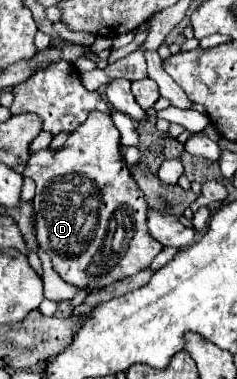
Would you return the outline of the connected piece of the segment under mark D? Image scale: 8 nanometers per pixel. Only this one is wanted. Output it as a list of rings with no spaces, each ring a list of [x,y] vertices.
[[[91,112],[91,116],[87,118],[87,122],[85,124],[81,124],[71,136],[69,136],[69,140],[65,142],[65,146],[63,148],[59,148],[59,150],[39,150],[39,152],[35,152],[35,154],[31,154],[31,158],[29,158],[29,162],[27,162],[27,168],[25,168],[25,176],[29,176],[29,178],[33,178],[35,182],[37,182],[37,194],[35,194],[35,212],[37,212],[37,242],[45,248],[45,252],[53,258],[53,268],[59,272],[59,276],[65,280],[65,282],[69,282],[69,284],[75,284],[75,286],[79,286],[79,288],[83,288],[83,286],[89,286],[89,288],[95,288],[95,290],[99,290],[99,288],[103,288],[103,286],[109,286],[109,284],[113,284],[113,282],[117,282],[117,280],[123,280],[123,278],[127,278],[127,276],[131,276],[131,274],[137,274],[139,270],[145,270],[151,262],[153,262],[153,258],[163,250],[163,246],[155,240],[155,238],[151,238],[149,234],[147,234],[147,202],[143,200],[143,192],[139,192],[139,188],[135,188],[135,180],[131,180],[131,168],[127,166],[127,162],[125,162],[125,158],[121,156],[121,136],[119,136],[119,130],[115,128],[115,124],[113,124],[113,118],[111,118],[111,114],[109,112]]]

